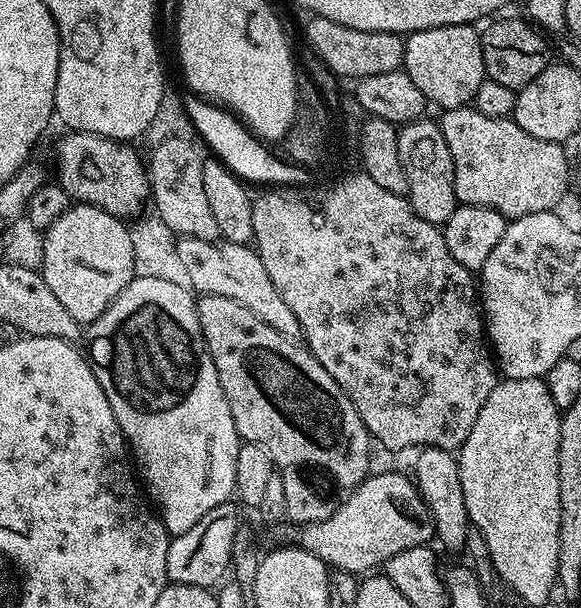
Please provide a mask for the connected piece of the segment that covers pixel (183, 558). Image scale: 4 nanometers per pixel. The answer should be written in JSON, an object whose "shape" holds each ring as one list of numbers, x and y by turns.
{"shape":[[234,500,221,503,213,507,213,511,205,511,205,515,201,515,201,519,197,519,197,523,189,527,189,531,171,537,169,555,165,555,167,579,170,584,211,589,228,576,232,568,234,536,241,526,238,508,240,509,240,506]]}

